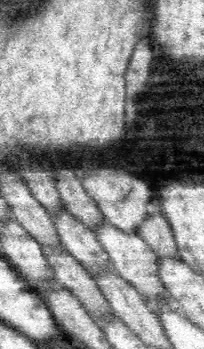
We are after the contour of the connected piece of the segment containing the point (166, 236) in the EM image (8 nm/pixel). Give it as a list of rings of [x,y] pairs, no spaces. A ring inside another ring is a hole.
[[[159,211],[150,215],[139,228],[139,236],[161,258],[181,259],[170,221]]]

